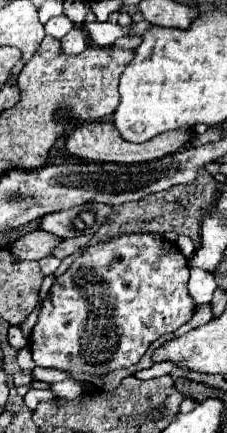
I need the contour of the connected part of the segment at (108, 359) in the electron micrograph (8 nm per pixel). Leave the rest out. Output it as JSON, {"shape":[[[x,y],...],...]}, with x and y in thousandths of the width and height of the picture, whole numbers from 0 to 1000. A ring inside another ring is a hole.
{"shape":[[[537,540],[396,568],[247,642],[247,656],[185,702],[167,744],[141,758],[132,813],[159,845],[467,868],[485,855],[590,845],[678,785],[784,762],[846,734],[855,716],[855,688],[828,679],[828,600],[784,568],[661,540]]]}

